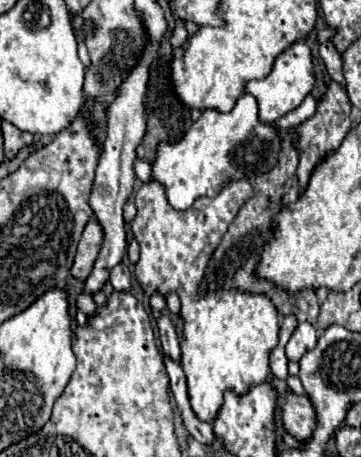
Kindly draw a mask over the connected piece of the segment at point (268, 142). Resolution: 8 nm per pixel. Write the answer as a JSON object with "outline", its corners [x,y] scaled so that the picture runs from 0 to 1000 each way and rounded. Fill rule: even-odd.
{"outline":[[[676,206],[659,214],[643,245],[620,249],[576,236],[493,315],[443,315],[432,354],[421,359],[421,394],[460,407],[476,455],[515,460],[554,429],[598,429],[632,394],[748,376],[748,368],[770,359],[776,315],[781,302],[765,271],[726,271],[715,263],[715,223],[704,210]]]}

